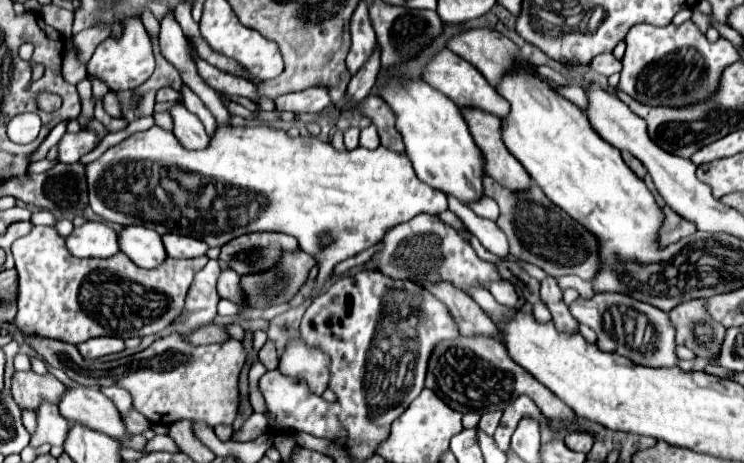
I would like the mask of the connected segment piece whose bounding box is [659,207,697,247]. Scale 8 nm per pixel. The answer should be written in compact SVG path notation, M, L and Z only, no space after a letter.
M669 207L661 209L665 219L663 225L659 229L659 243L661 247L667 247L671 243L677 243L679 239L693 235L697 229L693 229L693 223L685 223L685 219L681 219L679 215L673 215L673 211L669 211Z

